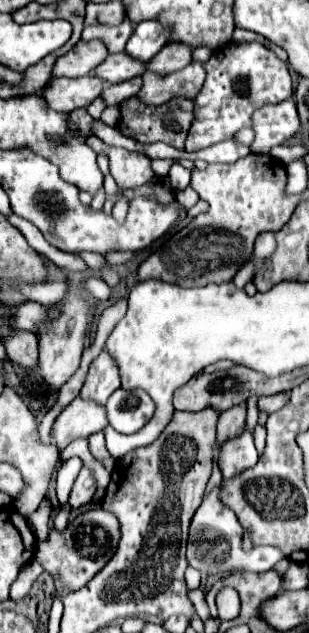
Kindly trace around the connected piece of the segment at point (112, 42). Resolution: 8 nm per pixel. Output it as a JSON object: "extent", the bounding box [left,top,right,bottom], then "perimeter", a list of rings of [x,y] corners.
{"extent":[82,17,134,53],"perimeter":[[[126,17],[120,25],[88,25],[82,31],[82,39],[104,39],[110,53],[124,51],[128,37],[134,33],[134,23]]]}

